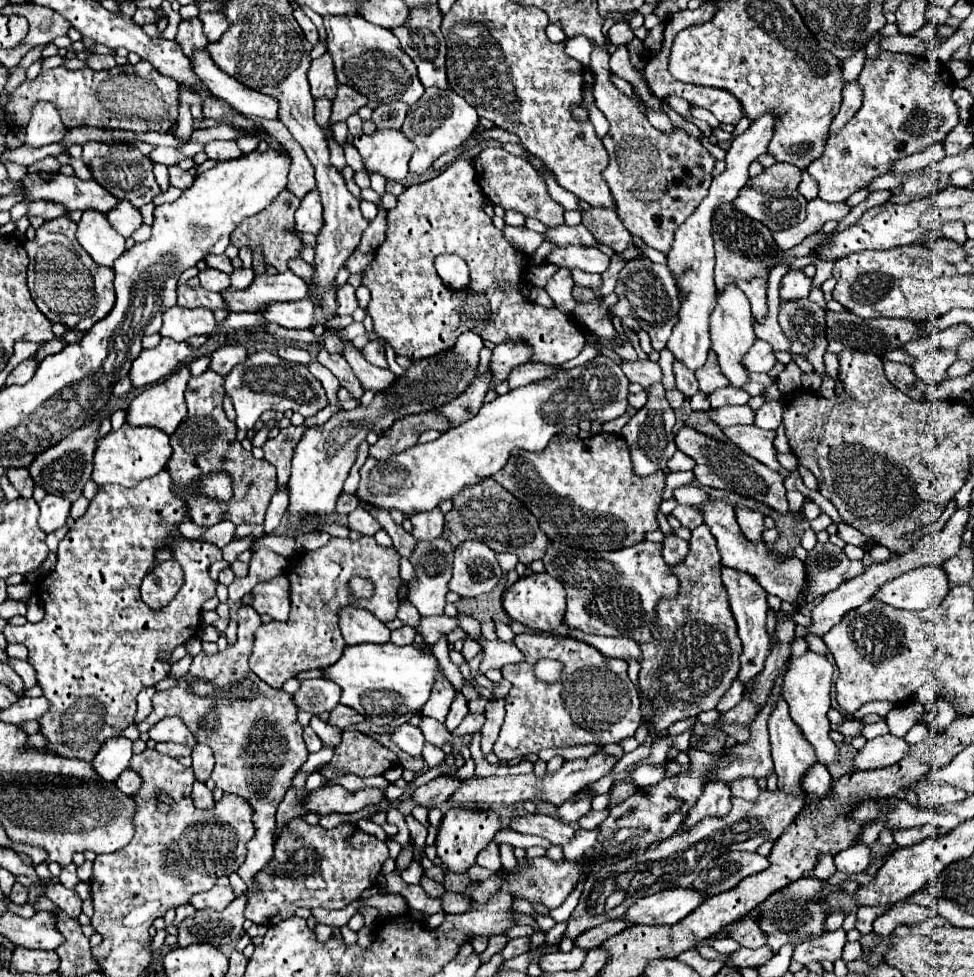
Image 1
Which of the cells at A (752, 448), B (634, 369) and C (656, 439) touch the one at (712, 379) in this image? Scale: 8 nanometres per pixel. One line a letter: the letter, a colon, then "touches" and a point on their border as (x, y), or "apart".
A: apart
B: apart
C: apart

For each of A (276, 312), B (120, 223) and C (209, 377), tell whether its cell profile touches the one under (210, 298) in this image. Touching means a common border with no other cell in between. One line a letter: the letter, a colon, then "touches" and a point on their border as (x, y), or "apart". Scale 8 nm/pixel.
A: apart
B: apart
C: apart

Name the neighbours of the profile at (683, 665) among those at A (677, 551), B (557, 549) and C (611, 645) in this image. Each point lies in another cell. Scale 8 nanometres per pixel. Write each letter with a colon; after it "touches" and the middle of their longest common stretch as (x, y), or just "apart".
A: touches (684, 556)
B: touches (656, 604)
C: touches (639, 651)

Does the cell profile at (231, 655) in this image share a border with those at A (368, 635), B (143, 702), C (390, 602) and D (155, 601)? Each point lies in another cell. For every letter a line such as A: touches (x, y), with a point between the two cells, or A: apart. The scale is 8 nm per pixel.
A: apart
B: touches (150, 710)
C: touches (250, 666)
D: apart

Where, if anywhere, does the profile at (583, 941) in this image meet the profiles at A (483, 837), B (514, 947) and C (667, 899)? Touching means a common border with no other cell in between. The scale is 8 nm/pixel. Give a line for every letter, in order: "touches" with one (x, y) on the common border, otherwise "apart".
A: apart
B: apart
C: touches (625, 921)

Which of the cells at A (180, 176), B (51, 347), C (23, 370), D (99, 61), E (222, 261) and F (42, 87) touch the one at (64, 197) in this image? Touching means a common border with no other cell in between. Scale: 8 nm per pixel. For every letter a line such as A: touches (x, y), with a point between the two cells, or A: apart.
A: apart
B: apart
C: apart
D: apart
E: apart
F: apart

